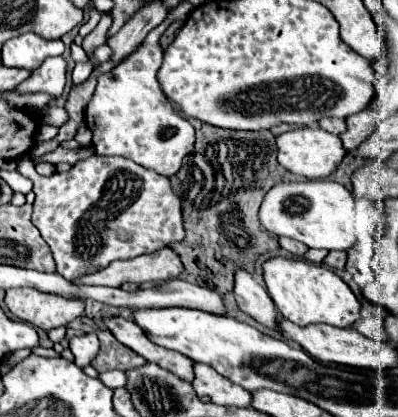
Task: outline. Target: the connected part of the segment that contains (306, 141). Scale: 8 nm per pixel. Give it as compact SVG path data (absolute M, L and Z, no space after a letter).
M304 127L296 131L288 131L276 137L278 145L278 163L292 171L294 175L302 175L306 179L326 179L330 177L342 163L346 149L340 143L338 135L332 135L320 127Z

